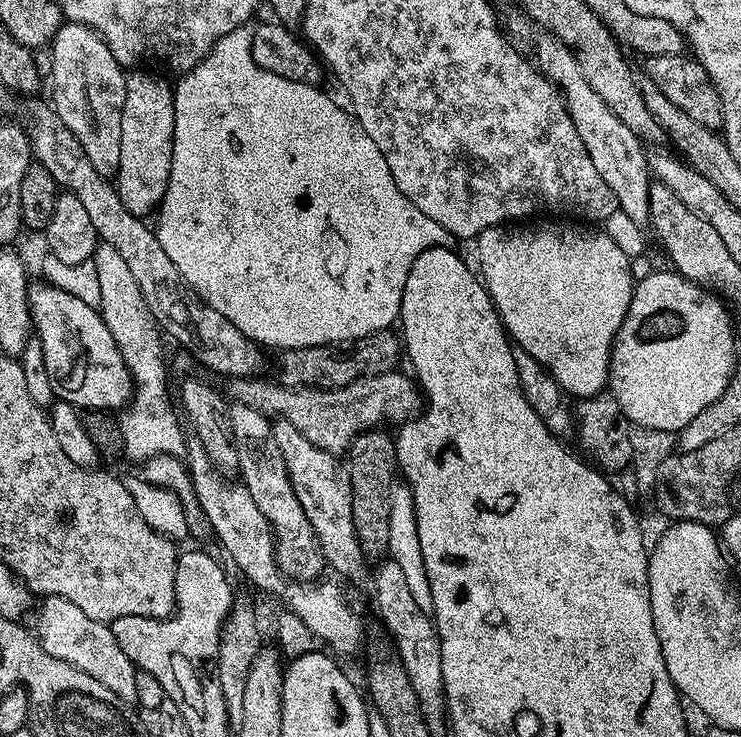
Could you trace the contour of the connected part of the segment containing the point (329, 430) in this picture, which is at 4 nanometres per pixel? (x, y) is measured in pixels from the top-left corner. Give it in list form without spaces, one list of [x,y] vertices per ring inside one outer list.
[[[400,370],[380,372],[376,376],[359,377],[342,388],[285,388],[279,382],[260,380],[264,378],[236,378],[231,381],[231,399],[254,406],[266,417],[288,420],[314,446],[340,454],[352,445],[355,436],[379,429],[384,419],[407,422],[421,411],[422,396],[417,381],[408,376],[403,376]]]

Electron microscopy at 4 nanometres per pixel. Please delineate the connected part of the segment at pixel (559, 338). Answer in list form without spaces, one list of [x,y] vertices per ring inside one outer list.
[[[548,218],[545,220],[548,220],[545,224],[512,222],[507,226],[497,226],[482,230],[480,235],[475,237],[474,240],[474,245],[476,244],[476,260],[480,263],[478,272],[482,277],[484,287],[487,288],[490,294],[492,305],[496,308],[500,320],[504,323],[505,332],[515,342],[515,345],[522,350],[526,350],[538,363],[543,364],[547,372],[560,383],[561,389],[569,397],[578,396],[577,398],[587,398],[598,396],[609,387],[610,369],[612,366],[612,344],[616,341],[618,330],[626,318],[626,310],[630,310],[634,287],[630,257],[622,254],[622,249],[615,244],[614,238],[610,238],[607,232],[601,230],[599,227],[589,226],[584,222],[569,222],[564,218]]]

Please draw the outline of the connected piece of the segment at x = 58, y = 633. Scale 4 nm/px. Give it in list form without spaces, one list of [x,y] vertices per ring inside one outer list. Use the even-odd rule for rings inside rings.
[[[44,596],[42,602],[44,605],[36,616],[34,627],[34,635],[42,650],[46,650],[46,654],[54,654],[54,658],[62,658],[62,662],[70,662],[70,666],[90,674],[90,678],[98,678],[98,682],[114,690],[118,698],[135,701],[138,670],[130,658],[126,658],[122,646],[118,646],[118,638],[114,638],[111,627],[103,620],[82,614],[74,602],[61,596]]]

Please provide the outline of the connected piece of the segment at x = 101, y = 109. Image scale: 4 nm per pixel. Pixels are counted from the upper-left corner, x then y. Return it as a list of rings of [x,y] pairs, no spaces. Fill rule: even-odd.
[[[64,22],[56,32],[50,45],[52,51],[52,97],[50,103],[56,109],[58,118],[70,126],[74,138],[86,150],[86,158],[98,170],[98,174],[112,178],[118,170],[118,158],[122,158],[122,106],[126,98],[128,77],[114,54],[110,54],[108,43],[85,24]]]

